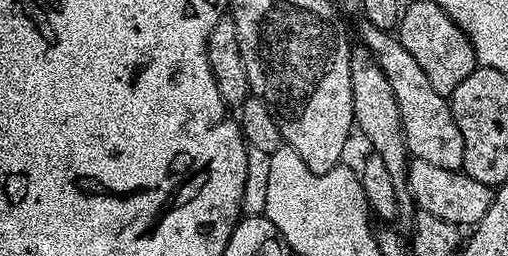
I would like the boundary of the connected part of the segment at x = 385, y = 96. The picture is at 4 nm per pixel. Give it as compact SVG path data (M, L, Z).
M358 46L350 53L350 77L352 78L352 110L357 131L366 135L366 140L373 152L384 158L384 166L388 166L388 174L392 174L392 186L396 186L398 199L398 220L413 221L416 215L414 196L406 182L408 153L406 139L402 129L400 110L396 102L396 94L392 94L392 86L388 86L388 78L384 70L380 70L377 59L369 48Z

